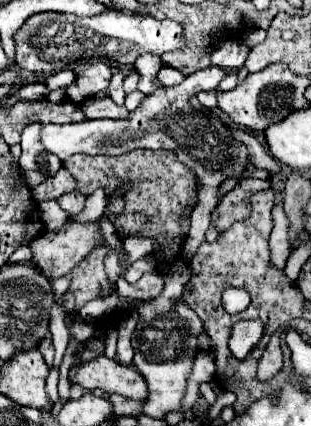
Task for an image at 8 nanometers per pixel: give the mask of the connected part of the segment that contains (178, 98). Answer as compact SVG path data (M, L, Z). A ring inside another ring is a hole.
M209 66L203 68L183 80L183 84L173 88L157 90L137 106L137 110L129 112L125 120L87 120L81 124L45 124L41 132L41 144L47 152L55 154L59 160L67 160L71 154L111 154L119 156L133 148L149 148L149 150L175 150L179 160L187 164L197 174L197 206L199 214L209 214L217 208L217 188L229 176L239 176L247 166L247 148L231 138L227 128L221 122L209 122L207 114L199 114L189 108L189 96L205 90L217 88L217 84L229 74L229 68Z

